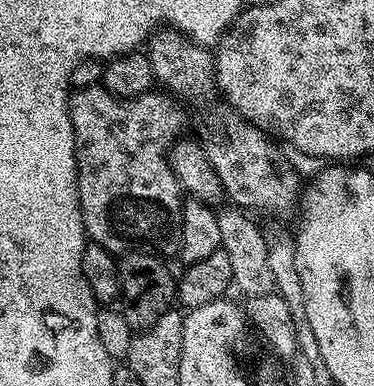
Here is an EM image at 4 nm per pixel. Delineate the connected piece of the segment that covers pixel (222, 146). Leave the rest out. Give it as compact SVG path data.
M174 29L156 31L147 41L145 51L150 58L156 84L188 108L199 110L203 118L201 142L221 181L224 196L228 200L231 198L236 208L247 213L268 211L271 215L287 215L291 211L292 214L301 198L299 175L294 165L283 156L284 148L274 138L268 137L250 119L243 118L238 110L224 105L217 98L214 54Z

